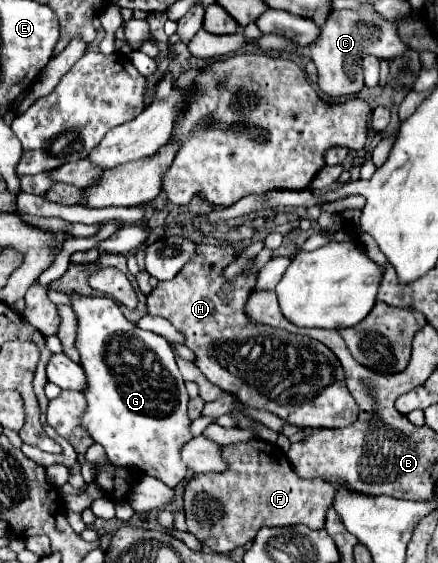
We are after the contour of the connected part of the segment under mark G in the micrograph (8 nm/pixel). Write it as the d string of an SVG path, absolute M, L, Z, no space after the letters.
M70 293L70 299L72 309L78 315L76 347L80 349L82 369L88 379L88 389L84 393L88 409L82 417L84 429L96 443L104 447L108 461L112 465L138 469L144 475L160 479L168 487L176 487L180 481L184 481L188 471L188 467L180 457L180 449L184 447L184 443L192 439L190 433L192 421L188 417L190 397L186 393L184 379L178 371L170 343L152 331L144 331L132 325L122 315L116 301L110 297L80 297L76 293Z

